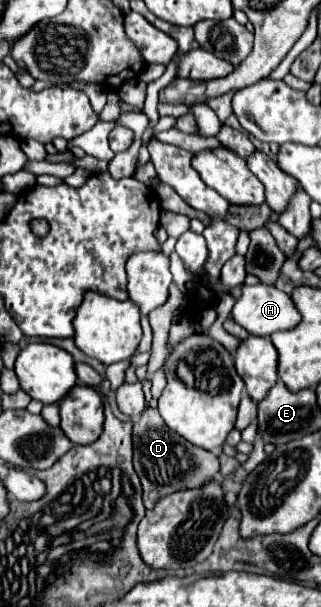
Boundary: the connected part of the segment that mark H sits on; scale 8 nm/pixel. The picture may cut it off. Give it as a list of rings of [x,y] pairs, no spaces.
[[[243,285],[241,297],[235,301],[233,309],[231,309],[231,317],[243,327],[247,329],[251,335],[265,335],[269,337],[275,331],[285,331],[285,329],[293,329],[295,325],[301,323],[301,315],[293,303],[293,299],[283,293],[281,289],[277,289],[275,285]]]

